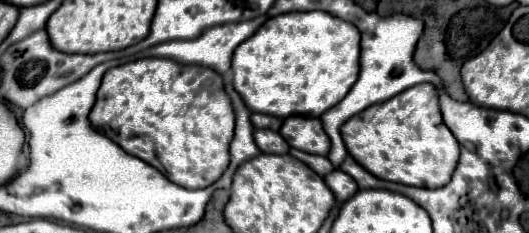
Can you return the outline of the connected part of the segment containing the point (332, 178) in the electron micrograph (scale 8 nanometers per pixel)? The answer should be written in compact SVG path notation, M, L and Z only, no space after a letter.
M341 170L329 172L325 176L325 182L333 190L337 202L345 202L345 200L349 200L349 196L353 196L357 192L357 182L349 174L345 174Z

